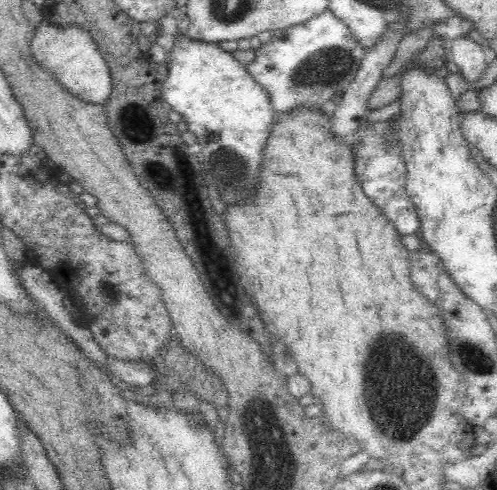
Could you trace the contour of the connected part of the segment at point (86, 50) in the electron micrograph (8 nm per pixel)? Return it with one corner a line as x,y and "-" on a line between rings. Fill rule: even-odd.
47,16
39,23
30,43
32,58
46,70
52,71
68,93
85,103
104,104
111,93
111,69
100,54
94,37
76,24
56,23

